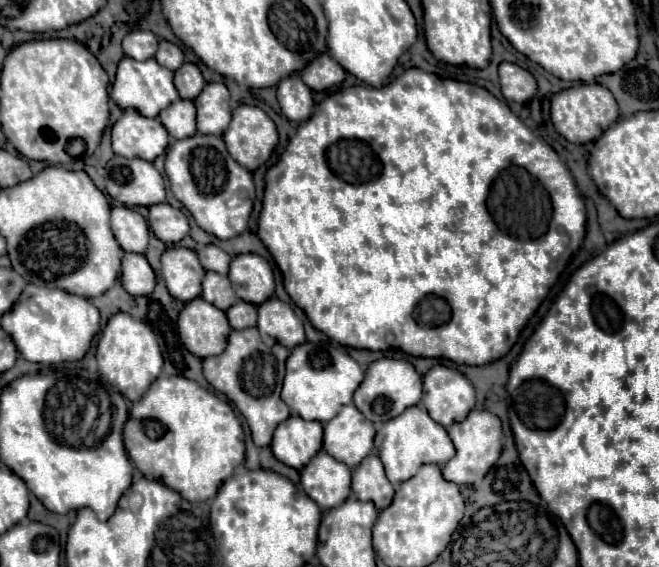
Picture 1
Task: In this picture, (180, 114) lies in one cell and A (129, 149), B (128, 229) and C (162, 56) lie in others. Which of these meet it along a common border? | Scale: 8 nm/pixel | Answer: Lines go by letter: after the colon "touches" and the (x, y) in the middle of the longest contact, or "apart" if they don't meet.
A: touches (165, 128)
B: apart
C: apart

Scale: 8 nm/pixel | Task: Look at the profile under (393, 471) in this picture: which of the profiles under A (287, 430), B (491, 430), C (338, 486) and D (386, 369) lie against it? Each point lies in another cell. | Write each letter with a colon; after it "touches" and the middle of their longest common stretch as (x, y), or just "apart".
A: apart
B: touches (453, 447)
C: apart
D: touches (399, 414)

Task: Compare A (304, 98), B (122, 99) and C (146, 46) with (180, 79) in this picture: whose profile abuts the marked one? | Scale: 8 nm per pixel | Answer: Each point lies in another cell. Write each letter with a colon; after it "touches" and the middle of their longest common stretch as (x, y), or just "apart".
A: apart
B: touches (174, 85)
C: apart

